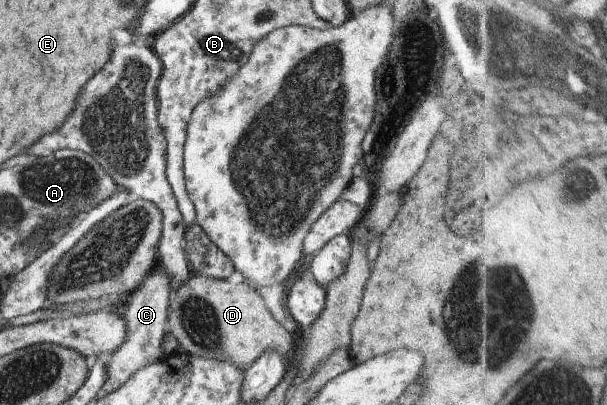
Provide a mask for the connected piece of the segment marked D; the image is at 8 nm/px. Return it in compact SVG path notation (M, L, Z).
M198 273L188 276L178 290L169 293L167 326L184 352L232 363L241 371L267 349L279 353L286 363L297 338L274 319L252 284L234 284Z

